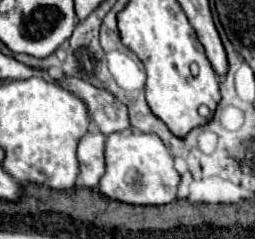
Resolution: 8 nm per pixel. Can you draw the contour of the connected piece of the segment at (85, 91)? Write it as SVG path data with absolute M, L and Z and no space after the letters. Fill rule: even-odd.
M66 78L66 88L86 102L92 122L102 134L130 130L128 108L108 90L100 90L78 78Z

